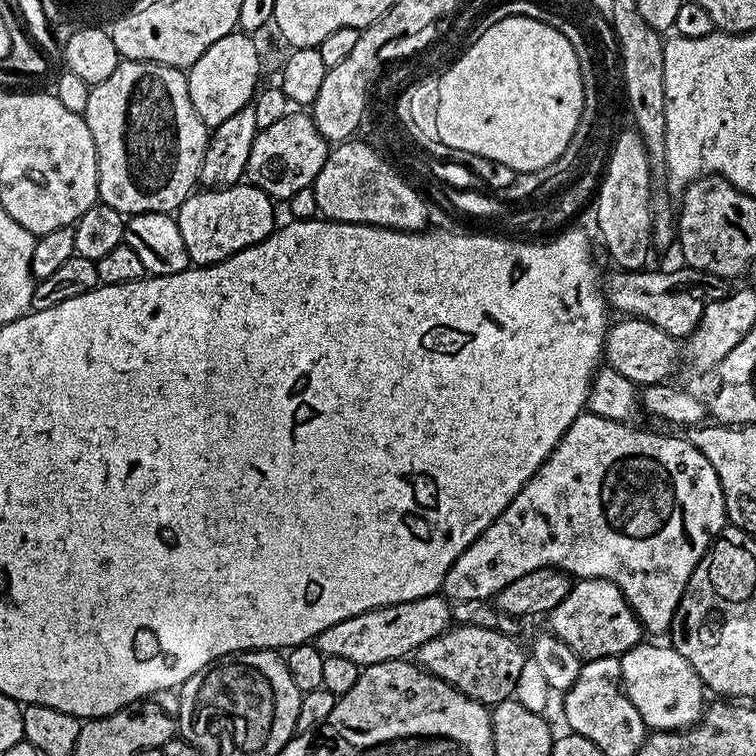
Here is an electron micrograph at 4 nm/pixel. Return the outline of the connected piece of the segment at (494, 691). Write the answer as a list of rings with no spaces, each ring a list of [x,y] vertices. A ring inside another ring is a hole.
[[[476,624],[453,626],[438,638],[430,638],[421,646],[418,663],[425,672],[445,680],[462,694],[474,698],[485,706],[501,704],[513,695],[516,683],[524,672],[526,652],[519,648],[510,637],[496,628],[479,628]]]

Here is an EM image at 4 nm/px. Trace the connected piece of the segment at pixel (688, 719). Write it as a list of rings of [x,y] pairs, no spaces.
[[[641,642],[620,657],[620,682],[624,693],[642,714],[645,729],[674,732],[692,727],[706,711],[706,689],[694,666],[682,658],[671,646],[663,648],[660,642]]]

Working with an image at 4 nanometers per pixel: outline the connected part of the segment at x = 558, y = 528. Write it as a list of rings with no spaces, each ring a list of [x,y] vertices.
[[[587,410],[576,416],[572,425],[565,430],[558,446],[546,458],[543,466],[530,478],[530,482],[526,482],[526,486],[522,486],[522,490],[518,490],[518,494],[512,499],[510,506],[506,506],[506,510],[502,510],[502,514],[498,514],[495,522],[486,526],[483,534],[474,542],[470,542],[470,546],[466,546],[466,550],[462,550],[462,554],[458,554],[456,561],[448,567],[448,573],[444,575],[442,585],[443,595],[452,602],[455,600],[491,601],[503,588],[510,586],[510,582],[522,578],[522,574],[530,574],[534,570],[543,568],[559,568],[561,572],[569,573],[582,580],[614,582],[618,586],[618,590],[622,590],[626,602],[636,613],[641,629],[647,635],[649,632],[652,635],[649,637],[652,638],[660,638],[663,632],[665,635],[671,629],[672,619],[678,610],[682,594],[690,582],[690,574],[694,574],[698,562],[708,553],[708,547],[718,533],[726,527],[724,495],[722,486],[718,482],[718,474],[714,474],[714,466],[710,466],[710,462],[706,462],[706,458],[702,458],[702,454],[693,446],[691,439],[684,437],[683,440],[680,436],[659,436],[656,432],[643,432],[640,428],[631,428],[632,426],[628,422],[596,416]]]

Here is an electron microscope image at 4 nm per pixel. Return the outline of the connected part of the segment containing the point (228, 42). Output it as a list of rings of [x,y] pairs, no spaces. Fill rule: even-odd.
[[[239,30],[226,34],[226,38],[218,38],[218,42],[214,42],[214,46],[210,46],[210,50],[187,69],[190,102],[198,118],[202,118],[209,129],[216,129],[220,123],[253,103],[261,81],[260,52],[252,40],[255,39],[251,35]]]

